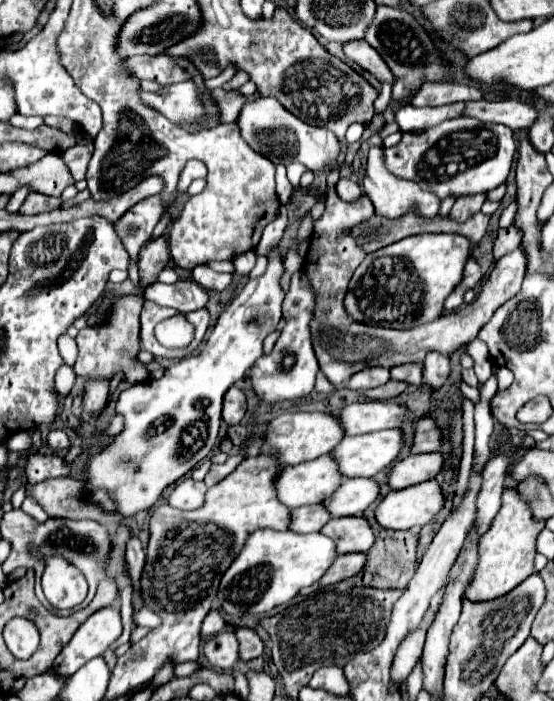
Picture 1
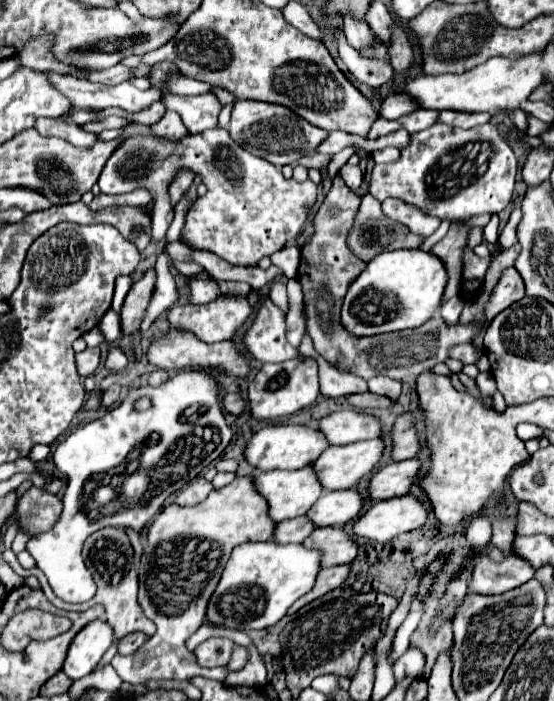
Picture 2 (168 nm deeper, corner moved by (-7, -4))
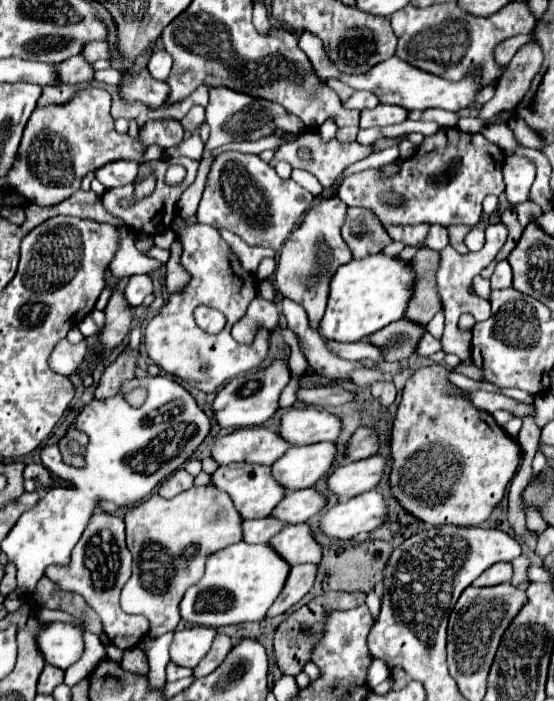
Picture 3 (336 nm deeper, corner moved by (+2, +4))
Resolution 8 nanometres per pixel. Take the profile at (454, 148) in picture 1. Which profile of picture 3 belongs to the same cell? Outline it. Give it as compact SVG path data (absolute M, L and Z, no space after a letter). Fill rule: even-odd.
M438 128L432 136L426 136L424 142L418 146L414 156L408 160L400 160L398 172L382 178L380 170L362 170L358 174L350 174L342 180L338 188L338 198L348 204L348 206L362 206L372 210L384 226L388 224L440 224L440 226L452 226L452 224L468 224L476 226L480 216L482 216L482 202L486 196L494 194L500 196L504 192L504 176L502 176L502 166L504 166L506 154L502 152L500 146L490 142L484 134L466 134L460 132L458 128ZM388 192L394 192L396 196L402 196L402 204L392 206L384 200Z

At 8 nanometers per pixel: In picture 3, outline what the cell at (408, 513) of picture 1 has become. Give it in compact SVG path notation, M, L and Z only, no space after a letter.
M370 490L370 492L364 492L360 496L354 496L352 500L348 502L340 502L336 506L332 506L320 520L320 528L330 536L330 538L336 538L336 540L348 540L348 538L354 538L358 534L366 536L370 534L372 530L380 528L384 522L388 520L388 506L386 506L386 500L384 496L378 492L378 490Z

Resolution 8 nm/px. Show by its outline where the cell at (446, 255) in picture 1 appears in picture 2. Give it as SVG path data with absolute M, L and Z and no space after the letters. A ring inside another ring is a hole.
M413 248L379 254L351 282L341 308L341 324L359 338L417 328L439 310L445 282L445 266L431 252ZM389 298L393 298L399 306L393 314L389 314Z

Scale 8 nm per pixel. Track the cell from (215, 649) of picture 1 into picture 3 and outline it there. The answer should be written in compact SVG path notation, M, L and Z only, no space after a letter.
M192 626L186 630L178 630L170 646L172 662L194 668L210 652L214 636L216 630L208 626Z

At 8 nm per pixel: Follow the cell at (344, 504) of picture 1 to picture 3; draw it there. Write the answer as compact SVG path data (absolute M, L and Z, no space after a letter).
M316 488L292 490L284 496L280 506L272 512L272 516L280 518L286 524L300 524L308 522L314 514L322 512L328 506L328 498Z

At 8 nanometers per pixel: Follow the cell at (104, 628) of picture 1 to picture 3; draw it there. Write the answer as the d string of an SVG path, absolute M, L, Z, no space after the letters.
M54 622L40 632L38 646L48 664L66 670L84 654L84 628L72 622Z

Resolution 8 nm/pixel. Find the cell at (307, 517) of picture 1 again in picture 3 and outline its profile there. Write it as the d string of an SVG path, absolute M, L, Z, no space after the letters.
M268 516L268 518L258 518L258 520L244 520L242 530L244 530L244 540L252 544L262 544L270 542L272 536L276 536L284 528L284 522Z

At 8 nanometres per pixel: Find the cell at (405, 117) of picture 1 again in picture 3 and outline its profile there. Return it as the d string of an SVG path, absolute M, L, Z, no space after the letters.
M378 104L372 110L362 110L360 118L360 128L370 128L370 126L390 126L390 124L400 124L408 118L408 110L394 106L394 104Z

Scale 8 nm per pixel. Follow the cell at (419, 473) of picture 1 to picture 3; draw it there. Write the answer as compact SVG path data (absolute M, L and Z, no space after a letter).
M376 454L370 458L340 466L334 474L328 476L328 488L336 492L342 500L354 498L368 490L376 490L384 476L386 462L388 460L384 456Z

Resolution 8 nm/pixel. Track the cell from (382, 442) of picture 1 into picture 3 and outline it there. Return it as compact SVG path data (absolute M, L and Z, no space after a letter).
M336 442L292 446L282 458L272 464L272 474L288 490L310 488L330 472L336 454Z

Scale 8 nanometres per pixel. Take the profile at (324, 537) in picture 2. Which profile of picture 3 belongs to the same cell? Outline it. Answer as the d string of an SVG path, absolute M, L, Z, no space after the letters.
M310 524L286 526L280 534L276 534L276 538L272 538L270 544L274 550L280 550L280 556L292 566L304 562L320 564L324 552L322 546L316 542Z

